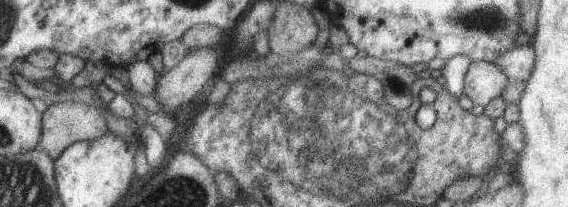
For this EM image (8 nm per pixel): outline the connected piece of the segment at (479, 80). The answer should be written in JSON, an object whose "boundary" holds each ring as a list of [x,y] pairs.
{"boundary":[[[472,62],[463,77],[462,93],[473,105],[484,107],[492,98],[500,96],[508,80],[495,63]]]}

